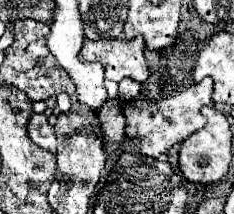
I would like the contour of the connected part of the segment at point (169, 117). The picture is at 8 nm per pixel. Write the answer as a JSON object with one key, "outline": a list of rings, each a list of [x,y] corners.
{"outline":[[[204,77],[200,83],[182,89],[170,97],[148,97],[148,95],[138,95],[134,101],[124,101],[122,103],[122,113],[126,117],[126,137],[138,141],[138,151],[146,157],[160,157],[164,155],[170,147],[182,143],[188,135],[194,131],[202,129],[206,125],[204,115],[200,109],[204,105],[214,105],[212,103],[212,79]]]}

